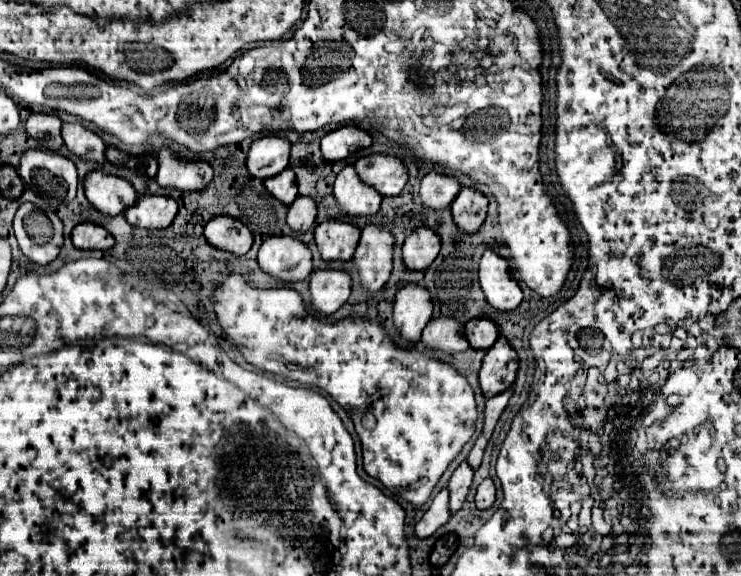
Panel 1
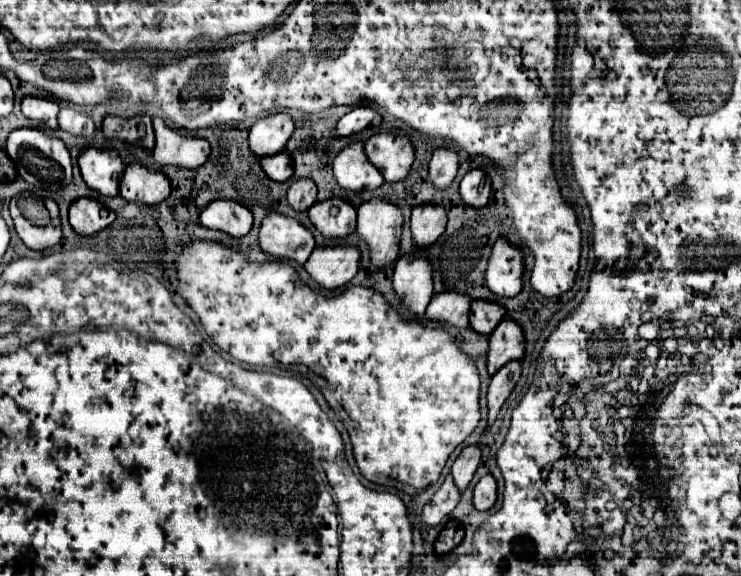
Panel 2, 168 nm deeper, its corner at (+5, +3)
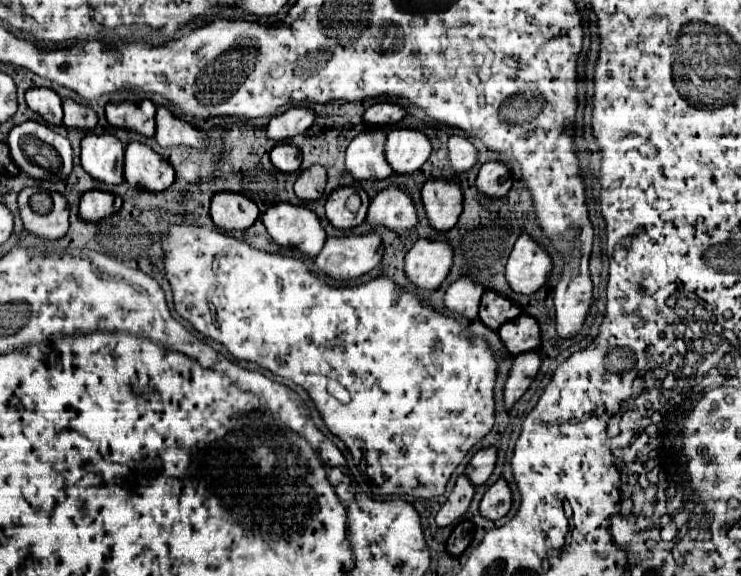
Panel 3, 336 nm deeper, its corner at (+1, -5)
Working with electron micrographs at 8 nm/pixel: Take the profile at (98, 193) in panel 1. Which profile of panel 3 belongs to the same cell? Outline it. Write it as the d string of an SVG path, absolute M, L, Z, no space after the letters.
M110 133L86 135L82 139L82 167L96 181L120 185L124 181L124 145Z

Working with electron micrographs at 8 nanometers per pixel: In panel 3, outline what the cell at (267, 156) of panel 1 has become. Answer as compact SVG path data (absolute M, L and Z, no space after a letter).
M290 109L282 115L270 119L266 127L266 137L274 143L284 143L294 135L304 133L314 123L314 113L308 109Z

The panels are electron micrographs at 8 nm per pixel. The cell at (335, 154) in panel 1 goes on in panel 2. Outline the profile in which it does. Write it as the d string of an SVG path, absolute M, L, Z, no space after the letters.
M356 107L338 121L336 135L338 137L348 137L352 133L360 133L362 129L380 125L380 121L382 121L382 115L378 111L374 111L370 107Z

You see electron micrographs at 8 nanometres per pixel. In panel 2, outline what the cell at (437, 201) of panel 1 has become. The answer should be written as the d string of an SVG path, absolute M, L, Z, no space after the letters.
M438 147L432 155L432 161L430 161L430 179L432 179L432 183L440 189L446 189L458 173L458 163L460 163L460 157L454 149Z

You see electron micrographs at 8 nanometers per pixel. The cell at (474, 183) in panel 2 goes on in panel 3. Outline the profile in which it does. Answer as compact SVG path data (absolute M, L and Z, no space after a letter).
M484 163L476 177L478 193L486 197L502 197L512 187L512 175L504 163Z

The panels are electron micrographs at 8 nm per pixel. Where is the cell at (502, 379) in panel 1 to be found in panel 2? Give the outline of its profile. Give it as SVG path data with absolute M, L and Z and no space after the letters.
M504 317L500 325L490 333L488 373L494 375L508 361L522 357L524 357L524 331L510 317Z

